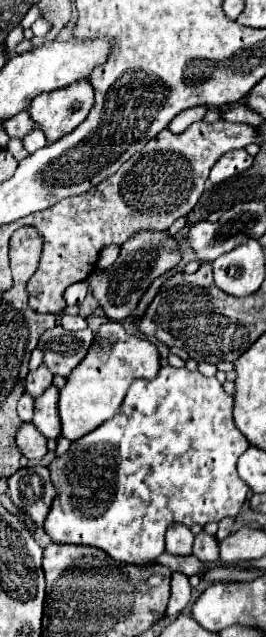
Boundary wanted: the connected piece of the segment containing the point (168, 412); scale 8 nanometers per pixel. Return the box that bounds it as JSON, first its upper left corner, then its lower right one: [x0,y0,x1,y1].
[44,367,250,567]

